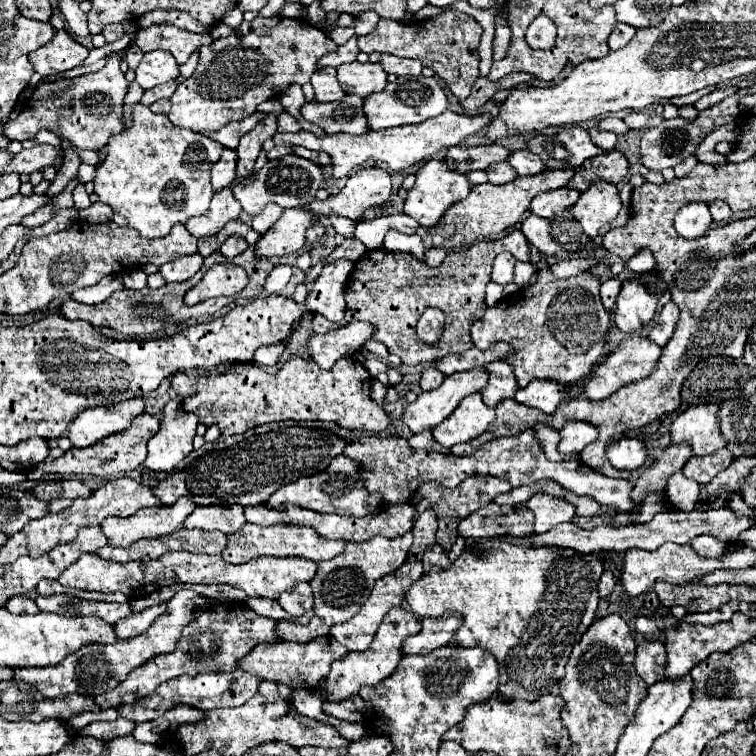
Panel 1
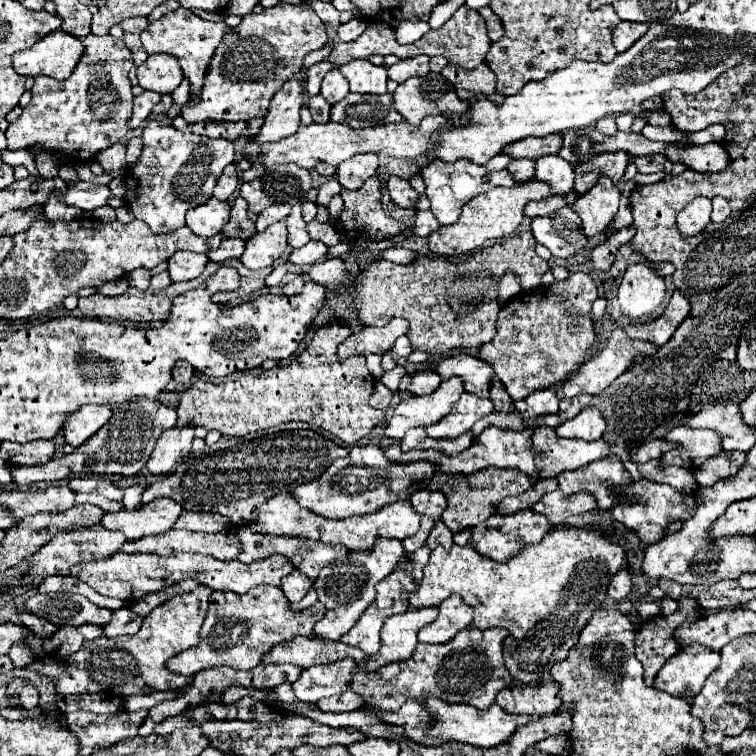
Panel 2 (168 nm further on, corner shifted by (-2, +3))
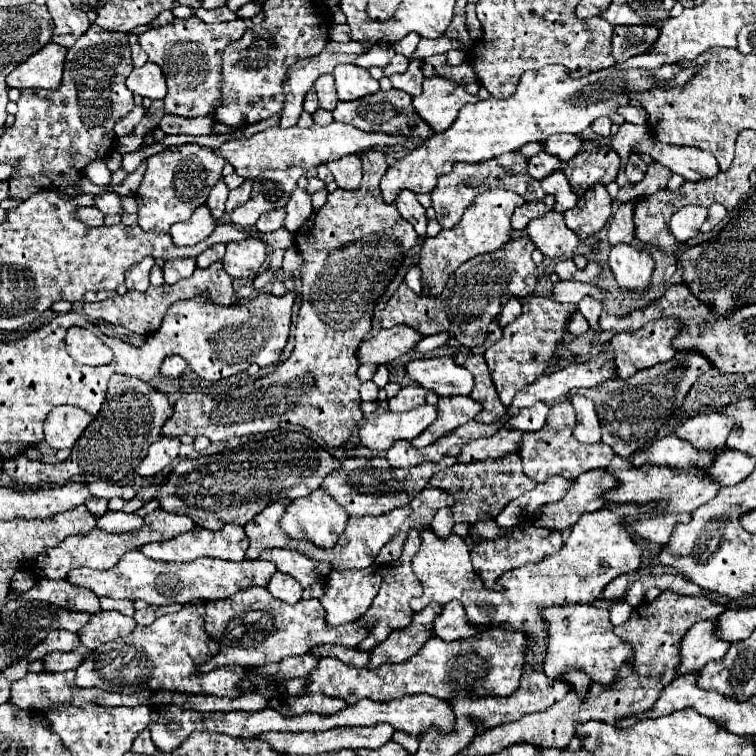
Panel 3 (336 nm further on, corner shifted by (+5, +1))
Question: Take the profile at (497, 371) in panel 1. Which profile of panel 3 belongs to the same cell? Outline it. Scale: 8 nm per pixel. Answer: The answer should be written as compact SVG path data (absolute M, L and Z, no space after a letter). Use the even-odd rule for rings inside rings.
M450 356L418 358L404 364L404 370L416 384L438 396L468 396L474 388L472 374L458 366Z

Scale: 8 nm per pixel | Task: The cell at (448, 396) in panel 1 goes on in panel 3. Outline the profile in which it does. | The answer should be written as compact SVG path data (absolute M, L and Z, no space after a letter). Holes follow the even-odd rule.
M422 404L410 412L390 412L374 416L358 430L358 442L370 450L388 450L398 440L412 440L436 420L436 406Z

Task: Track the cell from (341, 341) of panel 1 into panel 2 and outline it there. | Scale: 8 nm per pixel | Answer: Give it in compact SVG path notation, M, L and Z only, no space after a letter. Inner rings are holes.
M403 318L389 320L381 328L361 328L353 332L347 340L343 340L343 344L339 344L337 356L339 360L345 360L353 354L371 354L371 352L383 354L393 346L395 338L405 332L407 332L407 320Z

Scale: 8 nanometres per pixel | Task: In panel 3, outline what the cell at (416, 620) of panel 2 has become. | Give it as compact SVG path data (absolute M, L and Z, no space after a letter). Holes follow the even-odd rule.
M436 604L435 610L434 606L428 606L426 610L416 612L414 620L408 628L392 632L384 642L380 642L371 651L370 664L366 668L374 669L386 662L398 664L398 662L404 662L410 656L414 656L420 650L420 646L424 646L424 642L428 642L434 636L432 622L442 609L442 605Z

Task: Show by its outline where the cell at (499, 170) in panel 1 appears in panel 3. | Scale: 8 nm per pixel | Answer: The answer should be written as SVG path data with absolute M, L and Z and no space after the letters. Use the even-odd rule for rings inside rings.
M540 152L538 156L532 156L528 162L528 174L536 180L546 178L548 174L554 174L556 170L564 170L564 162L560 162L560 158L548 154L548 152Z

